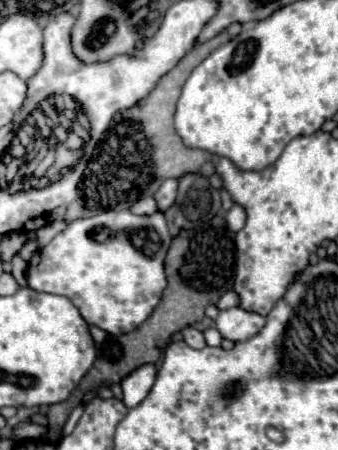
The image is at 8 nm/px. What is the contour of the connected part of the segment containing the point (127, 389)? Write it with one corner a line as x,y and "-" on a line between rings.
145,364
145,366
133,370
121,382
121,388
123,388
123,404
127,408
137,406
147,396
147,392
151,390
151,384
155,382
155,372
157,370
155,370
153,364

